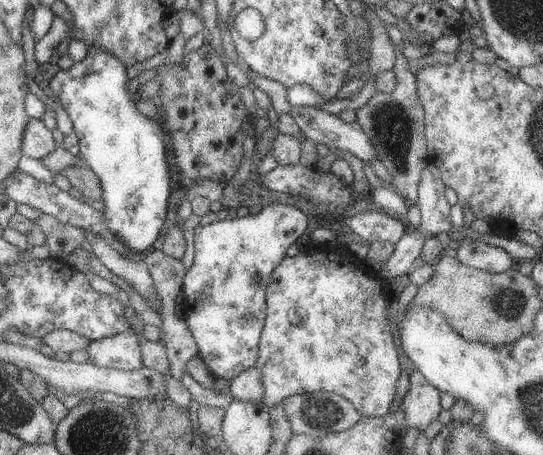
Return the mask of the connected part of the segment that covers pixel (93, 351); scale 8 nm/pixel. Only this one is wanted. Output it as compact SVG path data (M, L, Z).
M130 327L127 332L116 334L114 337L107 337L105 339L97 339L91 341L85 348L91 362L98 367L107 367L111 369L119 369L122 371L134 371L143 367L141 359L141 348L139 347L139 335Z

